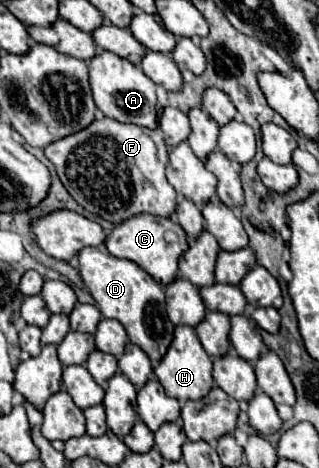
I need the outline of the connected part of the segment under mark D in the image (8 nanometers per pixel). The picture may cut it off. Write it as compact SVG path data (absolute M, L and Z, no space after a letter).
M83 247L77 253L77 261L79 275L89 287L89 293L93 295L101 315L107 319L117 319L125 327L129 339L139 345L153 363L159 361L165 355L175 329L165 311L165 291L161 289L161 285L153 277L149 277L149 273L145 273L137 263L117 259L101 247Z

